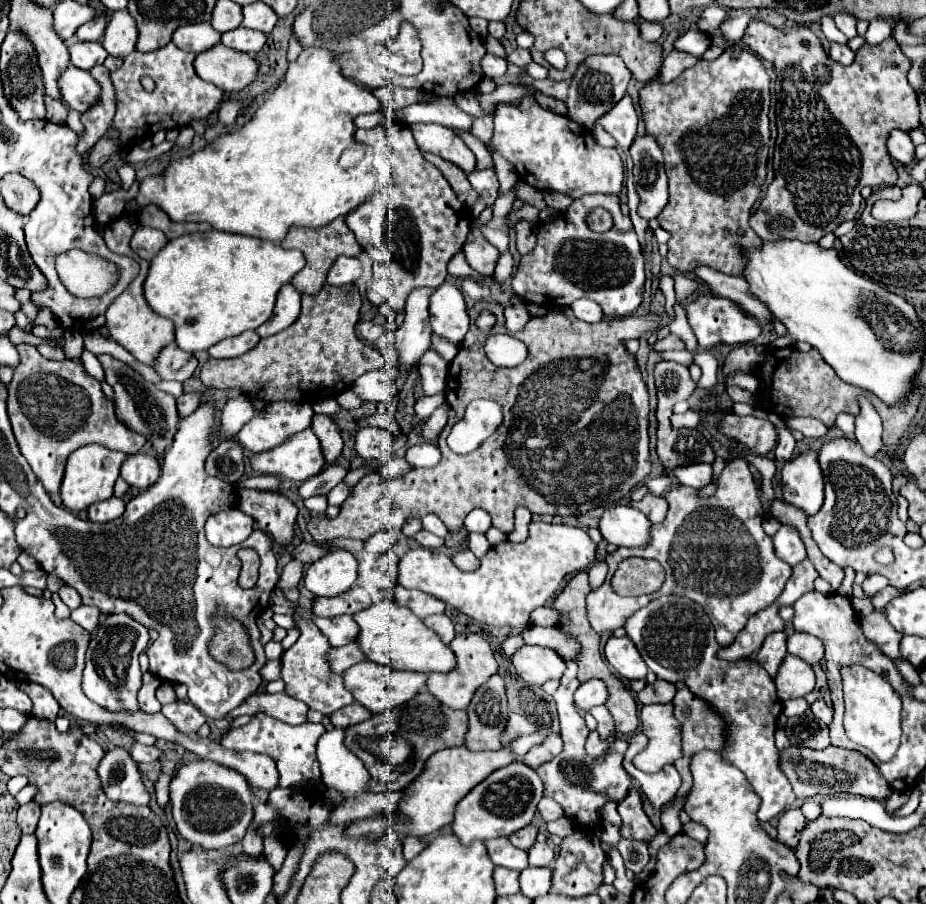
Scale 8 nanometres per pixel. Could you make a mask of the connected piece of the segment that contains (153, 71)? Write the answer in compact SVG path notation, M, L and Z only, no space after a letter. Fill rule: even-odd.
M168 44L154 52L134 50L124 58L124 64L118 70L110 72L110 80L116 92L116 114L112 120L112 130L118 132L118 142L122 148L130 148L138 140L150 138L162 128L182 128L192 120L208 118L218 108L224 92L214 84L198 78L192 66L194 58L196 54L176 48L176 44ZM142 76L150 76L156 82L152 92L142 88Z

